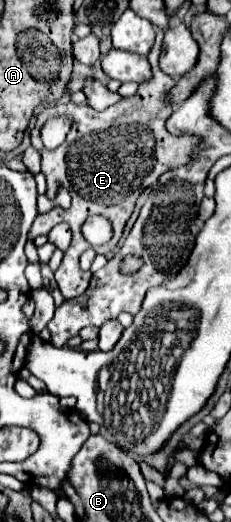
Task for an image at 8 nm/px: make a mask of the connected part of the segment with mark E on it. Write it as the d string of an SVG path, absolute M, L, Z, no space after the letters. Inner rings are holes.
M156 27L156 41L154 41L152 51L148 53L152 77L138 87L134 97L120 101L106 111L94 111L90 105L74 105L74 103L46 107L38 115L36 127L32 129L32 145L36 149L40 149L40 153L42 153L42 169L44 169L46 183L48 183L46 195L50 199L54 199L58 183L62 183L72 195L72 207L68 211L56 207L48 213L40 213L34 219L32 229L28 233L28 239L34 241L38 235L50 233L50 229L58 223L70 225L72 241L68 251L64 253L62 265L54 273L58 287L60 287L66 301L82 295L86 291L86 287L89 286L92 277L89 271L82 271L78 267L80 255L86 249L90 249L90 245L86 243L81 233L84 219L90 213L104 213L104 215L110 217L110 221L114 225L114 237L104 247L98 247L102 253L110 253L112 249L116 249L116 245L122 237L124 225L134 211L138 195L146 187L154 185L156 177L160 177L164 171L168 171L172 167L172 161L180 161L180 165L186 165L190 161L194 147L198 145L196 137L190 137L190 135L174 137L164 127L168 115L172 113L172 107L168 107L164 103L164 95L170 91L170 87L176 83L176 79L164 75L158 67L162 37L164 37L164 29ZM58 115L70 117L72 129L70 129L70 133L66 135L66 141L60 147L56 147L54 151L46 151L44 145L42 145L42 139L40 139L40 129L44 127L44 123L48 119L58 117Z

